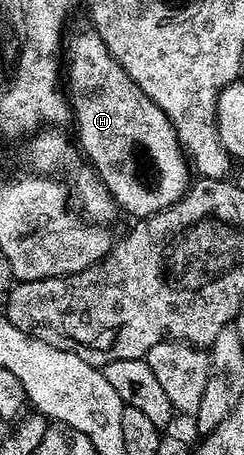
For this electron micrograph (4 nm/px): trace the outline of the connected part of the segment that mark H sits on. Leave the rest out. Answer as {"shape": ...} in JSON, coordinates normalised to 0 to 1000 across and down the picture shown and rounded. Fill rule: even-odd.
{"shape":[[[381,66],[336,68],[291,86],[283,79],[262,103],[262,191],[279,202],[295,273],[320,286],[320,305],[336,312],[332,338],[361,352],[365,365],[402,378],[422,407],[447,415],[451,431],[496,462],[504,455],[545,477],[594,477],[689,459],[746,437],[787,400],[787,376],[730,314],[713,273],[533,176],[500,145],[451,123],[426,90]]]}

